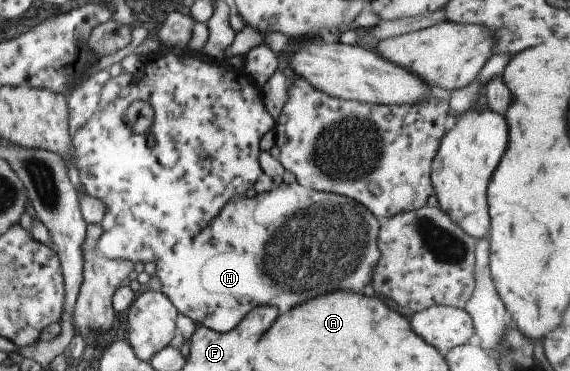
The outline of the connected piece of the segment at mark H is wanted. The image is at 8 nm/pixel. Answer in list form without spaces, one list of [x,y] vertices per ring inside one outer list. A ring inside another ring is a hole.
[[[297,181],[286,184],[281,183],[274,186],[271,190],[264,193],[256,193],[252,198],[240,194],[233,195],[225,206],[219,211],[215,218],[212,218],[207,226],[204,226],[199,234],[192,239],[178,242],[171,252],[160,258],[156,262],[156,276],[161,280],[161,291],[163,291],[173,303],[173,306],[187,318],[191,318],[193,322],[201,324],[217,331],[224,333],[238,326],[238,322],[257,304],[267,304],[271,302],[271,306],[277,306],[279,312],[287,312],[289,308],[307,302],[309,298],[315,298],[319,294],[327,294],[331,290],[353,290],[353,292],[361,292],[367,284],[370,284],[372,276],[380,259],[380,248],[378,247],[378,232],[381,222],[364,204],[352,198],[335,194],[329,191],[316,191],[301,186]]]

